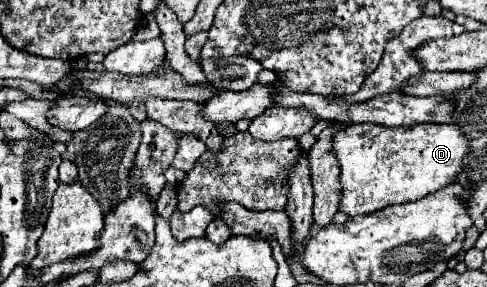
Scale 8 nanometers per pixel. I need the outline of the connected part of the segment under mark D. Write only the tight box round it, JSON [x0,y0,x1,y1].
[331,122,471,216]

